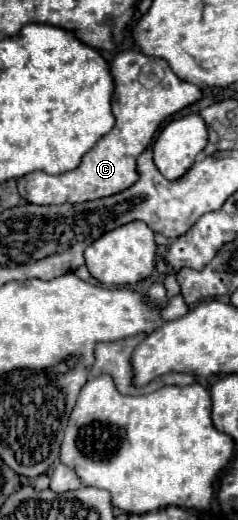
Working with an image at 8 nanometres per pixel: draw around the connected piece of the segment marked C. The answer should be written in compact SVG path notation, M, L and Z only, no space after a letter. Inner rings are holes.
M138 48L120 52L112 62L114 76L114 96L112 112L116 116L114 128L102 136L96 146L84 154L80 166L72 172L50 176L46 172L30 172L18 180L18 192L24 200L32 204L78 204L86 200L96 200L112 196L130 188L138 180L136 158L152 144L158 126L172 114L184 110L202 98L202 90L196 84L180 80L164 58L146 56Z

